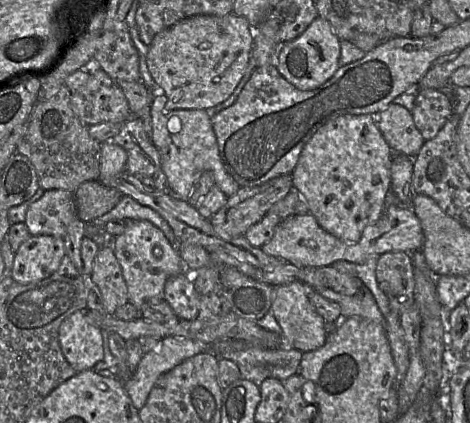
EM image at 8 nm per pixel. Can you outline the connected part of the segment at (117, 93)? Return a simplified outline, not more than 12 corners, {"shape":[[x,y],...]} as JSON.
{"shape":[[102,68],[71,95],[84,124],[133,117],[122,90]]}

